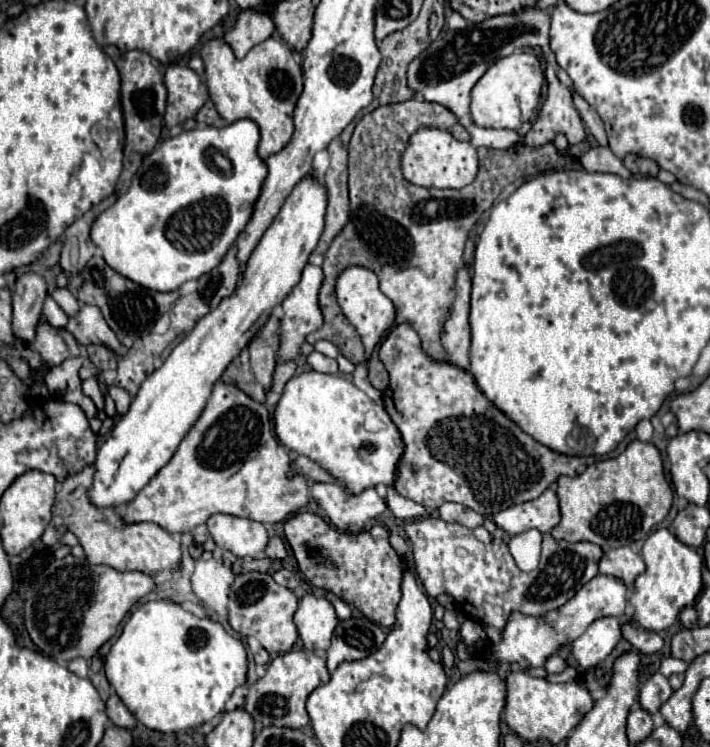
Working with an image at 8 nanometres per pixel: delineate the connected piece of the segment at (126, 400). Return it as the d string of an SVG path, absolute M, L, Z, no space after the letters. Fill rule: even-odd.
M113 386L113 388L109 388L109 394L113 396L113 400L115 400L115 406L117 406L117 412L123 416L123 414L127 414L127 410L129 410L129 404L131 404L131 396L123 390L123 388L117 388L117 386Z

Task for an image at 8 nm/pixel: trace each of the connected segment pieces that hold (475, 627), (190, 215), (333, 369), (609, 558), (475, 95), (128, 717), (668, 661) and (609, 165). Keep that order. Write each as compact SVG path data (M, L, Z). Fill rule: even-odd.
M465 620L465 622L463 622L463 626L461 626L461 636L463 636L463 640L465 640L469 646L487 640L487 636L485 636L485 632L483 632L483 626L477 624L477 622L473 622L473 620Z
M237 120L229 126L223 126L223 128L213 128L213 126L205 126L205 128L195 128L195 130L189 130L189 132L183 132L175 138L169 138L165 142L161 142L151 154L147 154L139 166L139 170L135 172L133 180L131 180L131 186L129 190L117 198L117 202L107 208L95 222L93 222L93 228L91 228L91 240L95 246L101 248L103 252L103 258L105 262L117 272L117 274L123 274L125 278L131 278L133 282L141 284L141 286L147 286L149 290L159 290L159 292L169 292L169 290L177 290L183 282L187 280L195 280L199 276L203 276L205 272L213 270L221 260L223 260L223 254L229 250L229 246L235 242L235 238L239 236L239 232L243 230L243 226L247 224L247 220L251 218L253 214L253 204L255 204L255 198L259 196L259 190L261 190L261 184L263 184L263 178L267 174L267 168L265 168L265 162L257 156L257 144L259 144L259 128L253 120Z
M321 352L309 354L309 356L307 356L307 362L309 362L311 368L317 370L317 372L327 372L327 374L337 374L337 372L339 372L337 360L333 360L333 358L329 358L329 356L321 354Z
M627 546L615 548L599 560L599 574L619 578L627 586L627 590L635 590L635 578L643 572L645 572L643 558Z
M517 52L499 58L489 66L471 92L471 116L481 128L511 128L519 130L521 124L529 122L539 106L541 86L545 82L545 72L539 58L531 52Z
M111 692L107 700L107 716L115 726L135 728L135 716L127 710L127 706L121 702L121 698L115 692Z
M665 658L665 660L661 662L661 672L663 672L665 676L683 674L687 668L689 668L689 664L683 662L683 660L677 660L677 658Z
M591 146L581 158L581 166L587 172L613 172L621 178L631 178L633 174L623 166L623 162L607 146Z

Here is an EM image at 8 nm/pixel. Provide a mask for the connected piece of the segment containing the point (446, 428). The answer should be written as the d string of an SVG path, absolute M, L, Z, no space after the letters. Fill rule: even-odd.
M397 324L391 330L381 344L379 358L391 378L389 388L383 392L383 404L405 442L405 452L399 460L397 480L393 484L401 496L429 510L439 508L443 502L457 502L479 514L491 516L491 512L495 514L507 506L539 498L561 474L573 476L585 472L587 458L557 454L533 440L481 394L469 372L447 362L431 362L421 348L419 336L409 324ZM411 464L417 464L419 472L411 472Z

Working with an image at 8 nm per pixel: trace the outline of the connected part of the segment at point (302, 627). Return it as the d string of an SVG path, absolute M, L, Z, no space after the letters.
M305 594L295 612L295 626L303 640L303 646L311 652L321 652L331 646L333 630L339 618L333 604L327 598Z

